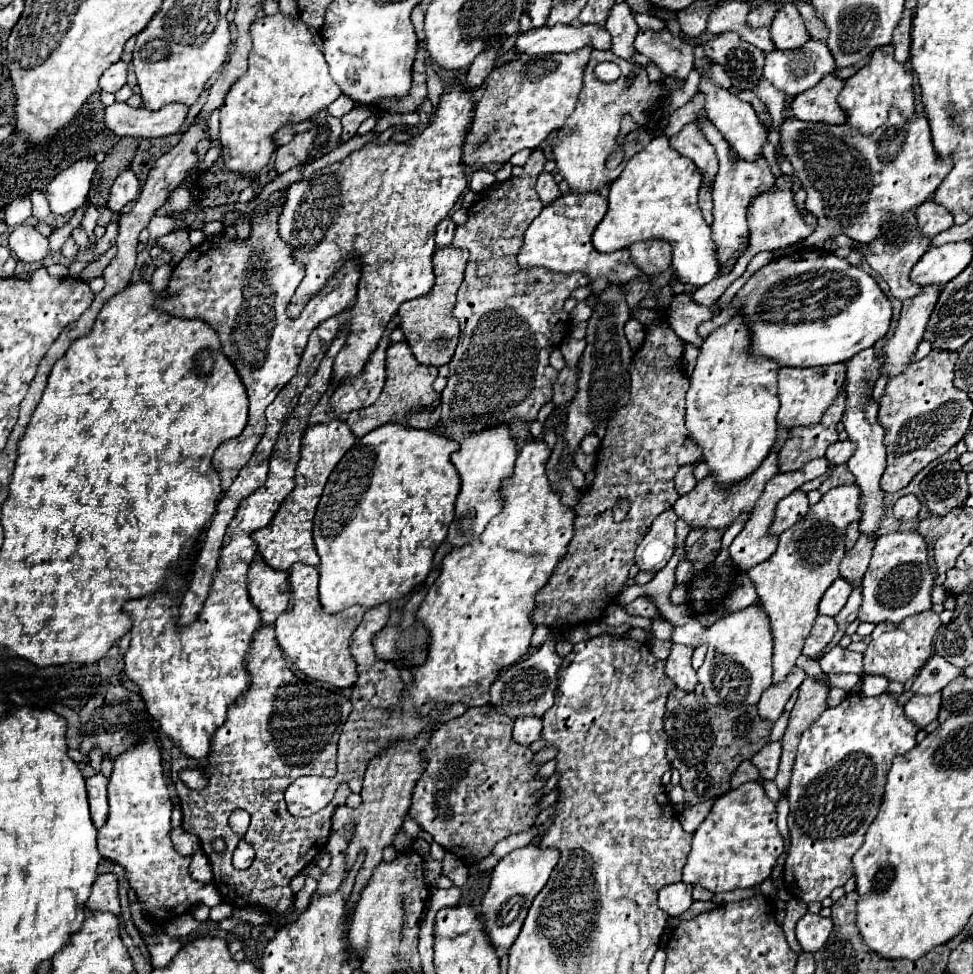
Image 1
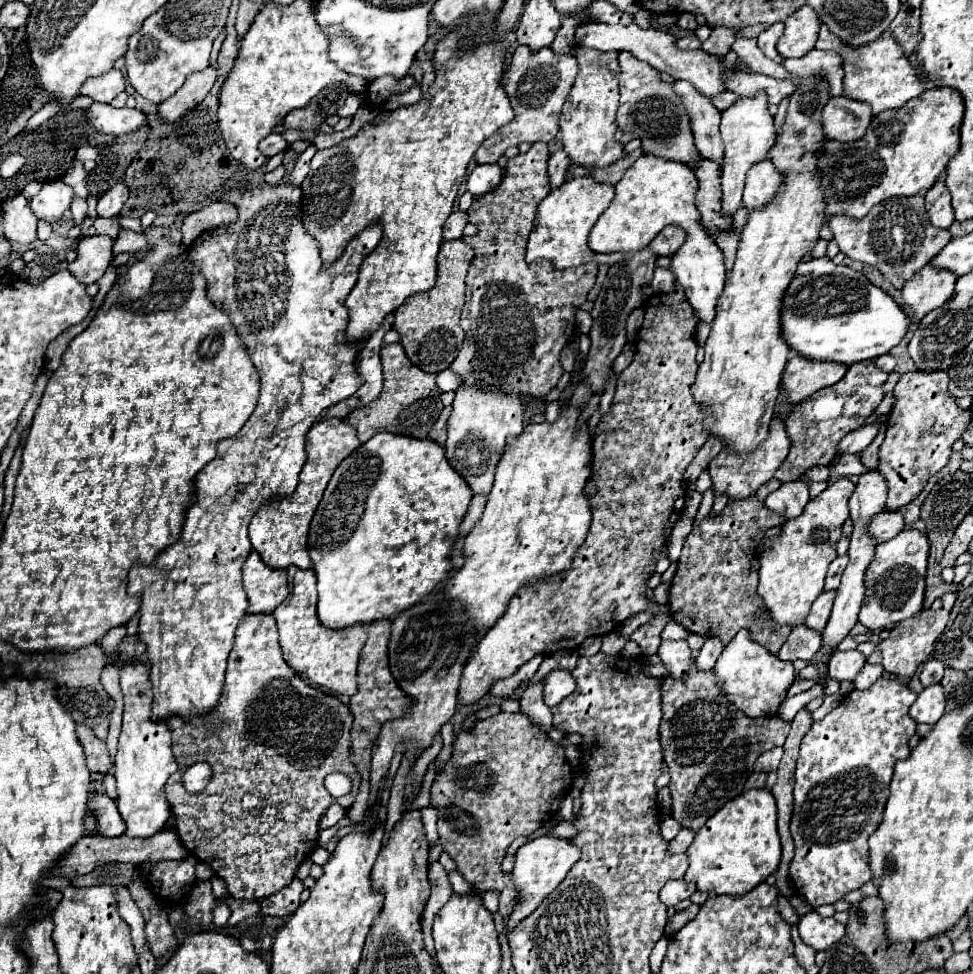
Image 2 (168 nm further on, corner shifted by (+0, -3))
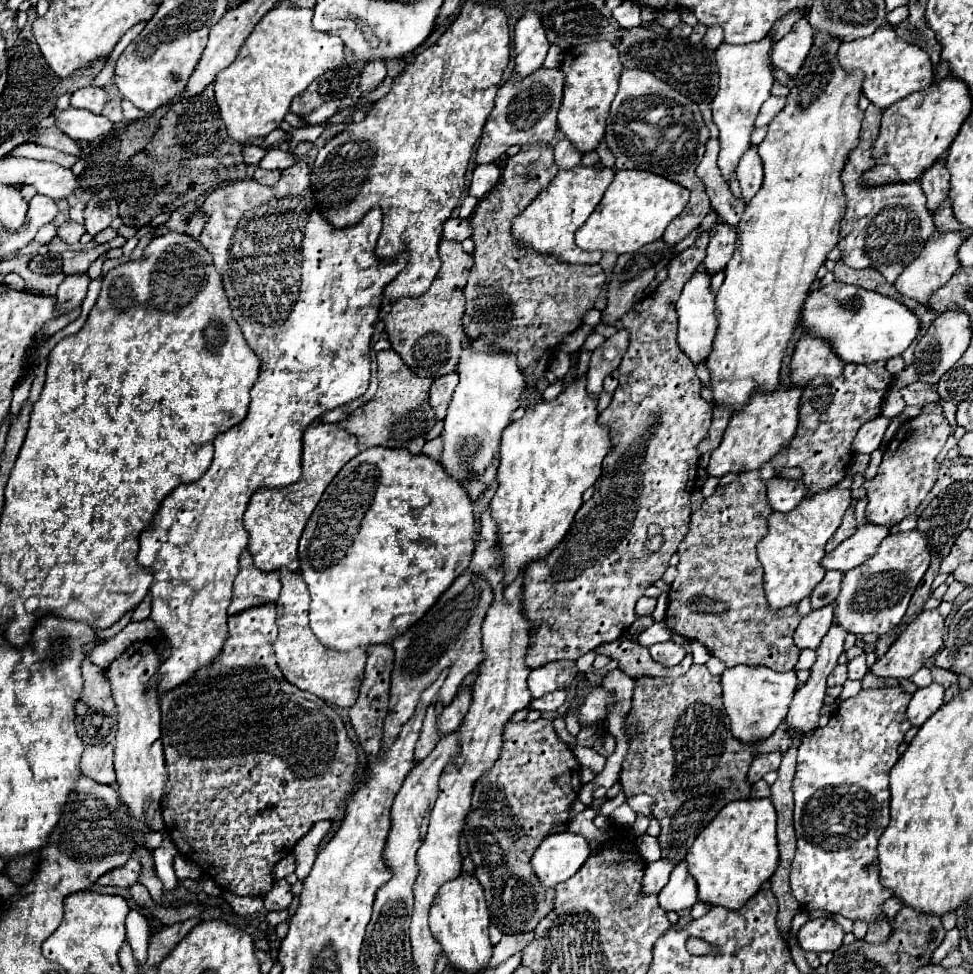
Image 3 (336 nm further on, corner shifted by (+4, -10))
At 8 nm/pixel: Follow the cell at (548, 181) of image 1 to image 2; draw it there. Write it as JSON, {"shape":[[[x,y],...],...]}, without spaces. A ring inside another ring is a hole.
{"shape":[[[558,150],[554,156],[550,156],[548,160],[548,182],[550,182],[550,188],[556,190],[564,184],[564,170],[570,162],[566,160],[566,154],[562,150]]]}

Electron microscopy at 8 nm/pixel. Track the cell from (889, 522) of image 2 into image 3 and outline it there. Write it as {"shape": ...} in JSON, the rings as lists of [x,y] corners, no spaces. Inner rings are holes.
{"shape":[[[864,501],[856,503],[856,521],[858,521],[858,531],[840,543],[832,553],[826,553],[822,559],[822,567],[826,571],[850,571],[858,565],[862,565],[866,559],[878,551],[878,543],[882,537],[886,537],[890,531],[886,527],[874,527],[866,523],[864,519]]]}

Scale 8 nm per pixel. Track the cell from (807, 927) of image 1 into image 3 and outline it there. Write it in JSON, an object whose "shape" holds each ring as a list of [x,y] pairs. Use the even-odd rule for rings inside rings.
{"shape":[[[810,919],[798,931],[798,943],[804,951],[836,951],[842,939],[844,929],[832,919]]]}

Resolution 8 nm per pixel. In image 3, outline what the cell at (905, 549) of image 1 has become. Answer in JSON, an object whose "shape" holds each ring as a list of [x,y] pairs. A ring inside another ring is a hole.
{"shape":[[[918,529],[890,533],[878,545],[874,557],[844,573],[840,593],[834,605],[836,623],[846,633],[854,635],[866,633],[884,635],[892,631],[902,621],[910,597],[916,591],[920,579],[924,577],[928,565],[930,565],[930,547]]]}

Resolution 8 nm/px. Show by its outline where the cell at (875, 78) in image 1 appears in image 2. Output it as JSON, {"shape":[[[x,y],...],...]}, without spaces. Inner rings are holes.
{"shape":[[[826,24],[820,26],[820,36],[816,42],[818,50],[836,50],[842,56],[844,64],[844,96],[852,100],[860,100],[872,106],[872,114],[880,114],[888,108],[900,108],[910,98],[924,92],[922,82],[918,80],[918,74],[914,66],[904,58],[902,50],[898,48],[896,40],[890,36],[880,36],[866,48],[846,48],[832,32],[828,32]]]}

